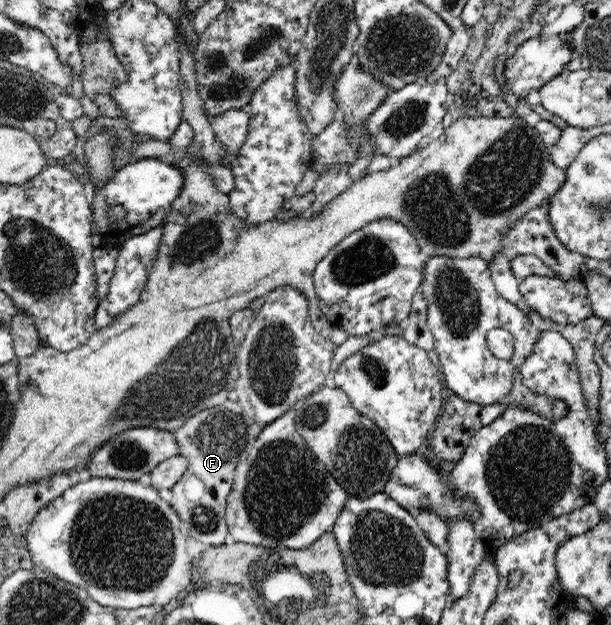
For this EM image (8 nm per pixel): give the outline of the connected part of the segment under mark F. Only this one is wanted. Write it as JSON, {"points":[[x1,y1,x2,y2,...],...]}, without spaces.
{"points":[[226,400,220,406,201,410,188,418,174,433,180,445,180,455,188,459,189,465,182,478,171,488,170,504,179,518,188,524,192,538,208,547,224,545,230,541,225,510,233,487,235,468,244,462,248,454,248,446,252,446,252,442,248,442,248,422,244,421,241,405,238,401]]}

